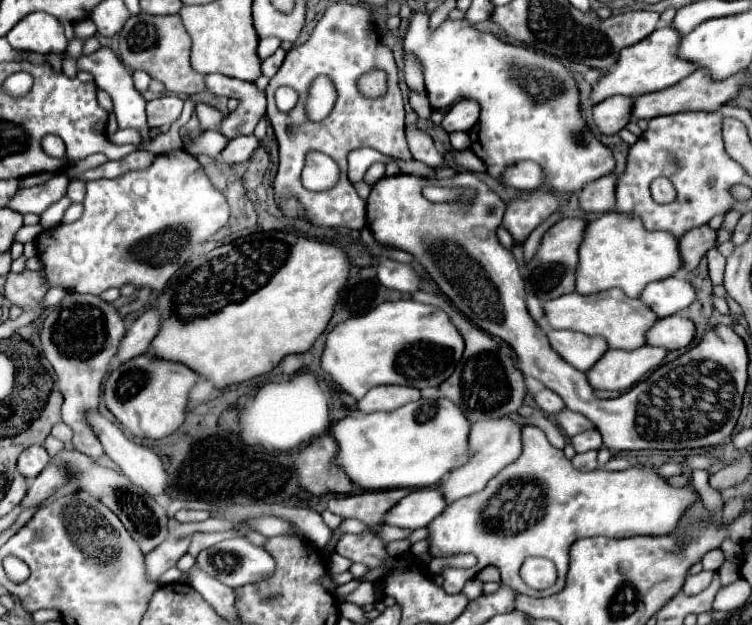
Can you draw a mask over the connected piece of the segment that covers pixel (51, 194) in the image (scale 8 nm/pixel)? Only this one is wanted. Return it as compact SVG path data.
M55 174L47 182L33 186L33 188L21 188L7 204L9 210L19 212L19 214L41 214L47 210L53 202L61 200L65 196L65 186L69 184L65 174Z

